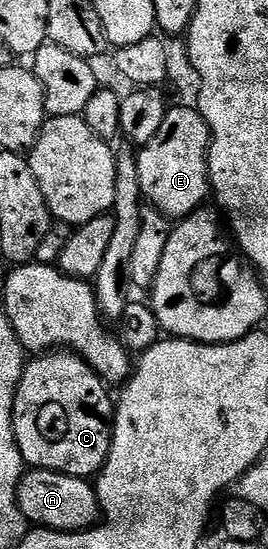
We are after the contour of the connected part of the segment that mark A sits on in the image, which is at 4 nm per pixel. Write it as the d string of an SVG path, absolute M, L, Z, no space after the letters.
M48 469L24 472L19 480L19 510L35 527L46 527L60 533L86 531L100 520L99 497L94 484L81 477L70 477L64 473L50 473Z

